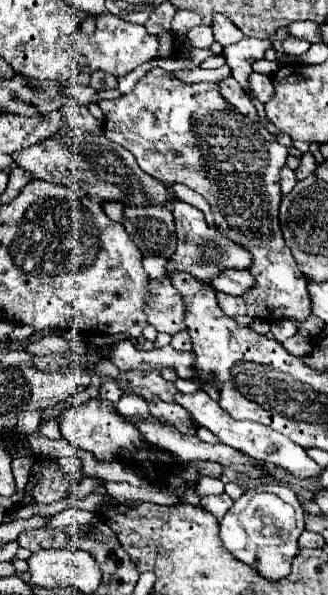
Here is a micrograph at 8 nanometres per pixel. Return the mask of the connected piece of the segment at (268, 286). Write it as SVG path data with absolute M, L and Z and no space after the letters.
M160 68L150 70L142 80L136 82L134 90L122 94L114 100L100 100L98 106L104 112L104 128L106 138L130 150L138 162L138 166L154 176L160 182L172 184L182 182L194 192L202 194L212 208L216 228L226 234L226 238L234 240L240 246L246 246L254 256L254 266L250 266L250 274L258 282L254 290L248 290L242 296L228 296L216 292L218 304L226 316L246 314L252 318L272 320L306 320L310 316L310 296L306 294L306 278L298 270L296 260L290 248L284 246L282 230L278 224L278 206L280 206L280 170L286 164L288 150L278 144L276 136L270 134L264 126L250 122L244 114L240 114L232 104L228 104L214 82L198 82L184 84L174 80L170 72Z

